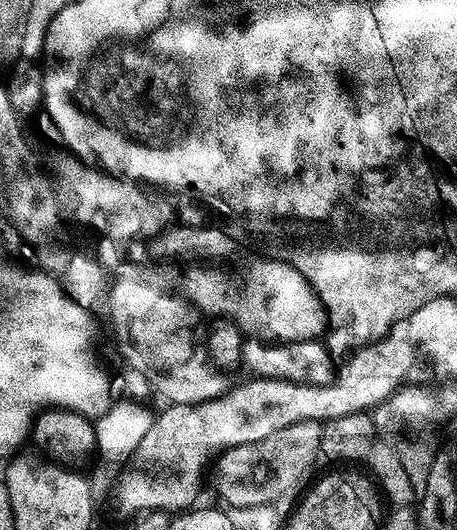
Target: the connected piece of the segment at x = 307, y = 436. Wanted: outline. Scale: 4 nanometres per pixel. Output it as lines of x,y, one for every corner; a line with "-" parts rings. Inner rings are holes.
309,419
296,421
283,429
275,430
273,434
267,434
267,438
259,438
257,442
247,442
243,446
229,448
216,457
217,492
226,500
226,505
235,508
255,508
276,501
275,498
280,492
287,491
312,466
313,459
318,459
320,451
321,424

